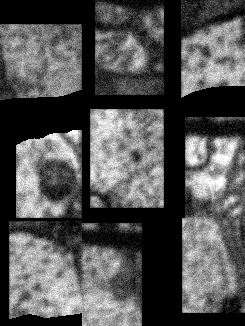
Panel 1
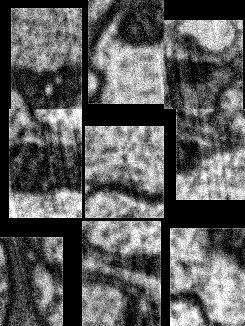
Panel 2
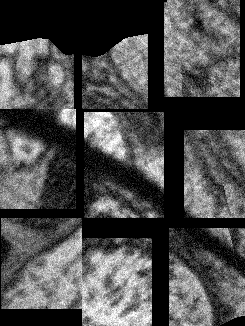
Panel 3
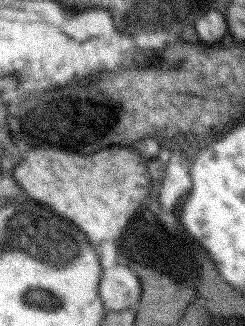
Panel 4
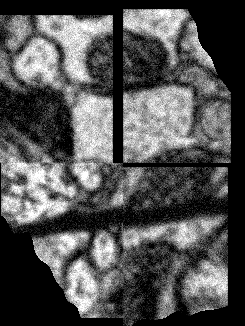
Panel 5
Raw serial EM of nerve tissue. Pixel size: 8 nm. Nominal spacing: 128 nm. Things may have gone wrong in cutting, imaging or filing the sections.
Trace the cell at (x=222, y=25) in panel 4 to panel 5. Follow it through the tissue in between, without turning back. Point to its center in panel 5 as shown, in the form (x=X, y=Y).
(x=104, y=252)

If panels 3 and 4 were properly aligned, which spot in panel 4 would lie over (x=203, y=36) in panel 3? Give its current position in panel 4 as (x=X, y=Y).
(x=22, y=37)

